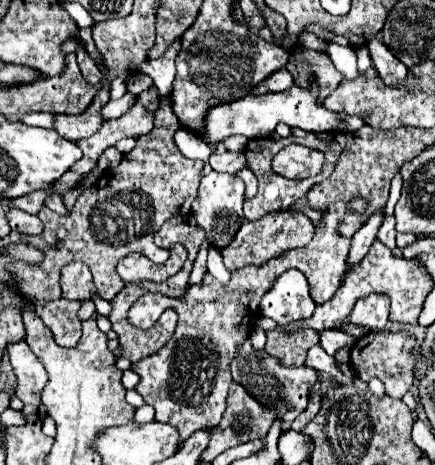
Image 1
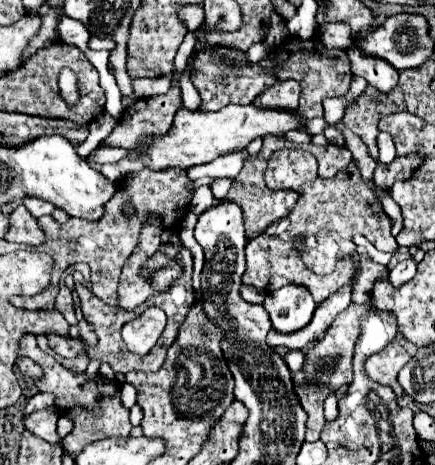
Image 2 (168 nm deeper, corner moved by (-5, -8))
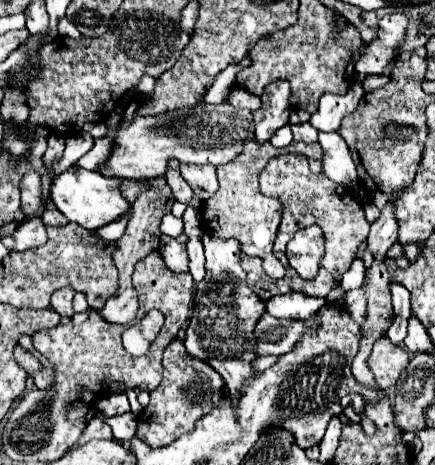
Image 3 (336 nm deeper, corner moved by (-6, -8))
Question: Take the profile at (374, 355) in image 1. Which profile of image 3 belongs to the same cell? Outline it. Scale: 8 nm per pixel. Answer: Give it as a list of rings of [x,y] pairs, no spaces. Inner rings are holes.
[[[386,336],[374,344],[372,356],[368,358],[368,368],[374,374],[376,384],[388,390],[396,384],[400,372],[408,366],[410,354],[402,346],[394,346]]]

